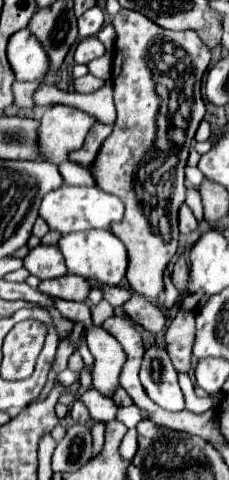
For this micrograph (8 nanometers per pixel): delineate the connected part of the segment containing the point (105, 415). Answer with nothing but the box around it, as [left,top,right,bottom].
[81,389,117,421]

